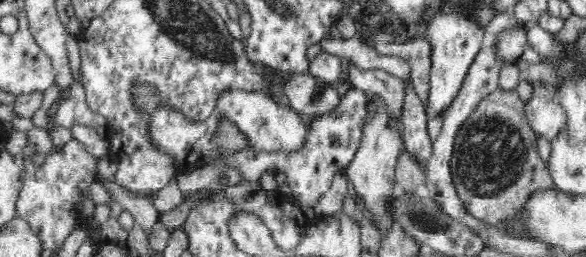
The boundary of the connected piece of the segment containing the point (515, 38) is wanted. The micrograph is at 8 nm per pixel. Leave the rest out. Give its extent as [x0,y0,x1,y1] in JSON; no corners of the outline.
[496,30,544,64]

